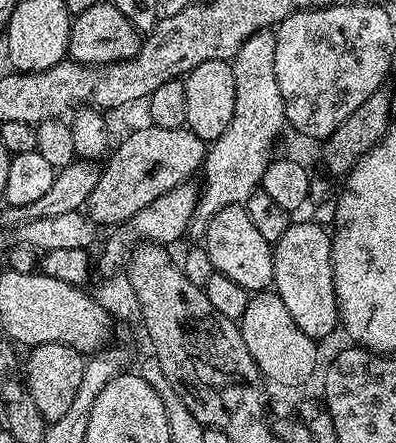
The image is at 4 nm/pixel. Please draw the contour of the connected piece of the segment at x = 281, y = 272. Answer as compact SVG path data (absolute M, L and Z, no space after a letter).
M296 219L273 245L273 290L285 302L293 322L316 342L340 327L339 307L333 286L331 232L314 219Z

